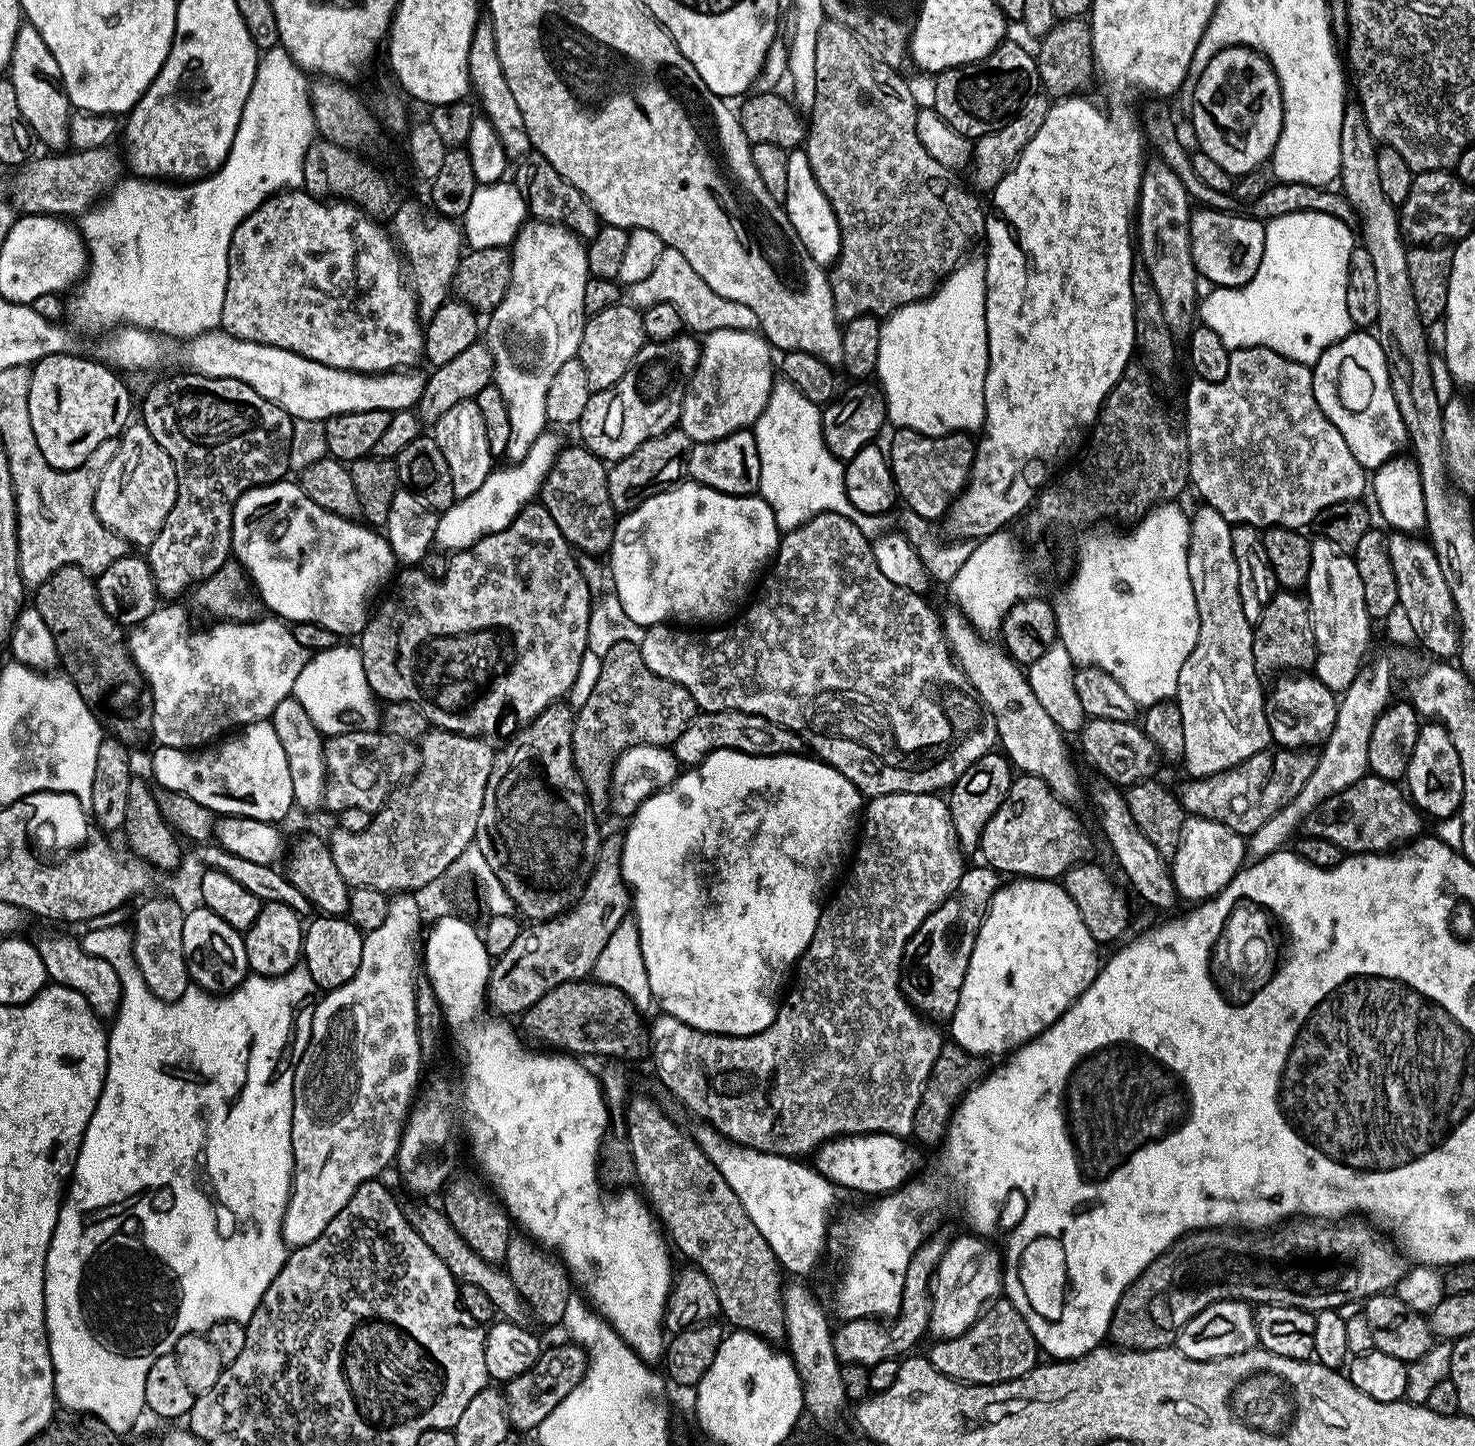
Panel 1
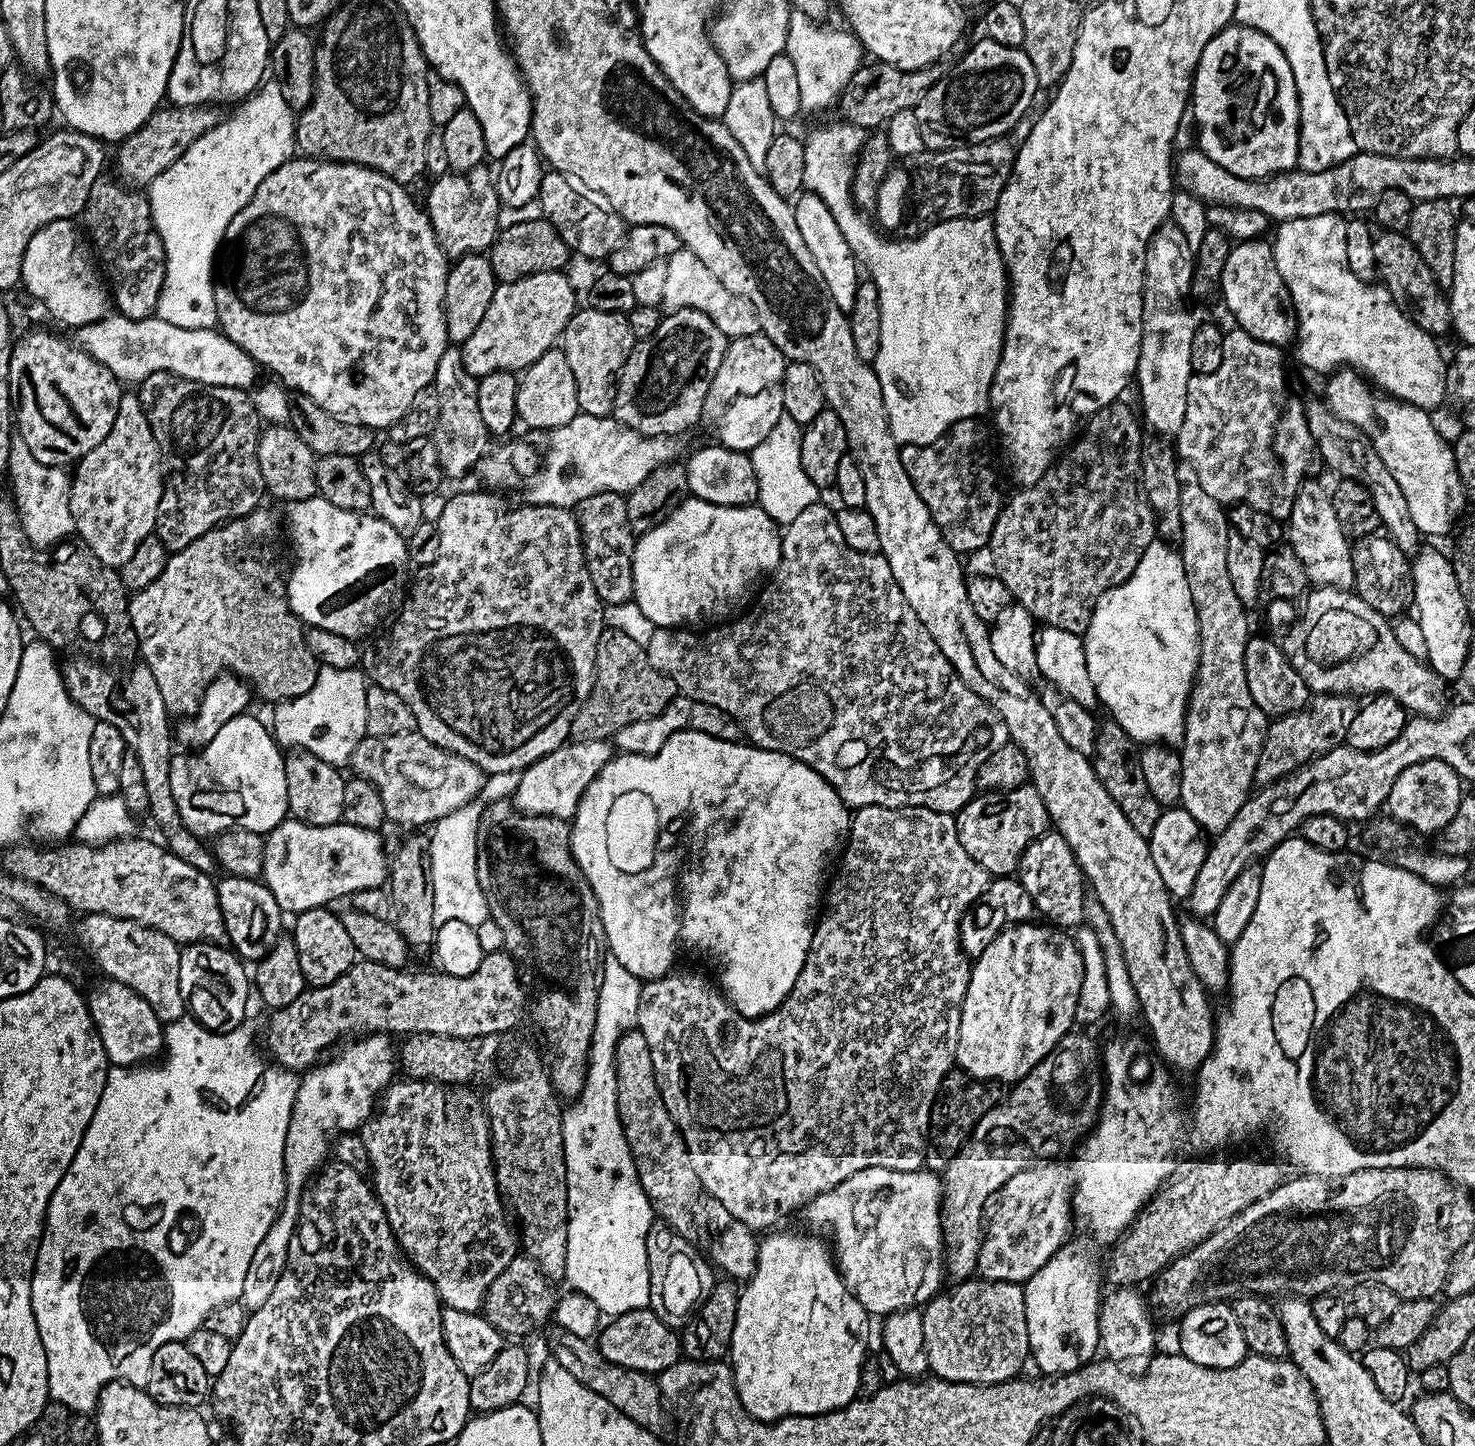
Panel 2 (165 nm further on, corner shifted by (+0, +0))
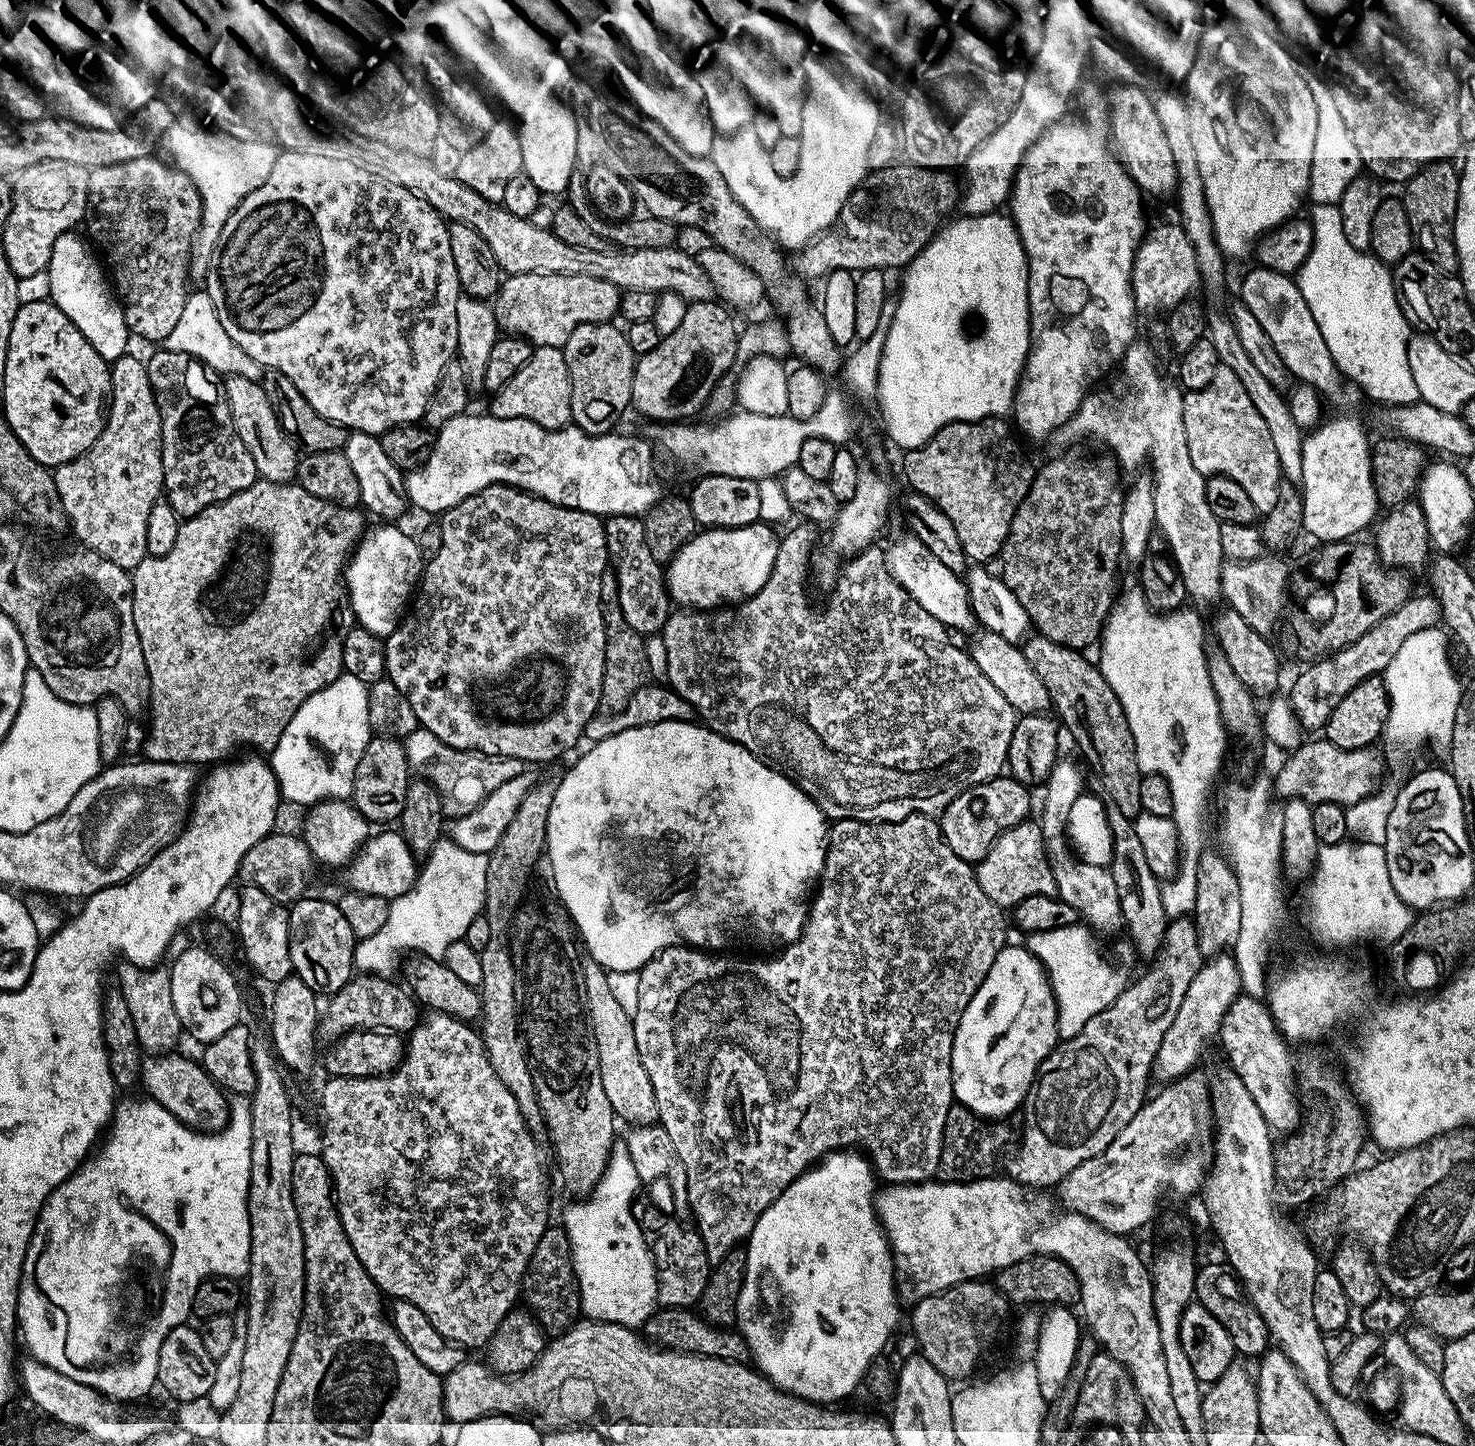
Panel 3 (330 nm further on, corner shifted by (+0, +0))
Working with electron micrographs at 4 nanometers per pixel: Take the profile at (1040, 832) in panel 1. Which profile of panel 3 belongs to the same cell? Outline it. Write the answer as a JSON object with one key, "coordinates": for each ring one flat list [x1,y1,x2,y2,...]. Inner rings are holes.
{"coordinates":[[1001,774,985,784,967,788,939,813,938,823,944,841,948,843,950,850,954,850,954,854,958,854,958,858,969,862,986,858,990,846,1000,833,1029,819,1031,812,1028,811,1032,808,1030,793,1032,792,1028,786,1020,784,1008,774]]}

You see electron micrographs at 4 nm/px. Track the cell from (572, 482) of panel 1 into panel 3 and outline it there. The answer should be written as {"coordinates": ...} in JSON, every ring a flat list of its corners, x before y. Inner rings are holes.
{"coordinates":[[609,516,604,520,604,533,610,571,618,582,618,606,622,606,626,622,645,638,663,633,670,615,666,572,661,561,650,554,650,546,646,546,643,519,640,516]]}

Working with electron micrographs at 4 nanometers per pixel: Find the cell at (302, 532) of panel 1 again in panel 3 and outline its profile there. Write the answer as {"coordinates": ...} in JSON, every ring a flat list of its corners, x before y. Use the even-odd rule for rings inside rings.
{"coordinates":[[380,526,367,533,356,545,343,573,342,580,346,585,346,600,352,605,352,614,355,623,361,628,370,630,370,634,387,638,399,626,410,601,414,596,414,589,422,575,422,557,420,547,415,539,407,536,400,526]]}

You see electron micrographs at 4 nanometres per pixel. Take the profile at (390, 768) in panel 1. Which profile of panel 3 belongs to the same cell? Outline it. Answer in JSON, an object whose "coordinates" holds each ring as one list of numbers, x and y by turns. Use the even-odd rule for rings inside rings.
{"coordinates":[[418,726,410,735,403,737,402,743,408,755,409,769,417,777,430,781,442,798,444,815,455,818,474,810,484,798,504,782,518,778,526,768,523,760,505,756,481,756,475,752,463,752,451,748,436,737,431,727]]}

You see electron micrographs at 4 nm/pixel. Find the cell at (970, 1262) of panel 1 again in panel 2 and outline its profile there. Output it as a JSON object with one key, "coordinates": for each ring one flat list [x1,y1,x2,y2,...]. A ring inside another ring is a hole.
{"coordinates":[[1040,1162,1035,1166,1029,1166,1024,1171,1014,1174,1014,1178,1010,1178,1010,1182,1006,1182,1006,1186,1002,1186,996,1193,986,1220,984,1241,980,1244,976,1263,979,1279,1023,1285,1031,1276,1038,1274,1038,1270,1042,1270,1046,1262,1050,1262,1050,1258,1059,1248,1069,1243,1068,1231,1072,1228,1072,1220,1074,1224,1074,1176,1069,1165,1067,1168,1064,1164,1056,1163,1060,1162]]}

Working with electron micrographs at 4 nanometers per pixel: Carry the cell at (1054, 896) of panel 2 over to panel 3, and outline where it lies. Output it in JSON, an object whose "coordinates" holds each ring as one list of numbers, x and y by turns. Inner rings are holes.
{"coordinates":[[1035,819,1023,820,997,836,986,858,975,865,976,881,982,886,982,894,990,898,1001,910,1015,909,1027,896,1056,895,1054,874,1048,865,1048,852,1044,848,1044,832]]}

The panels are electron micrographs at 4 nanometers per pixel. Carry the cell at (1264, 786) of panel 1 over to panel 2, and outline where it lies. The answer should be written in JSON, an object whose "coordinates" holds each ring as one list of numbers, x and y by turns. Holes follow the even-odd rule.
{"coordinates":[[1316,694,1307,705,1289,716,1275,717,1264,734,1264,749,1258,758,1256,784,1263,786,1297,772,1314,758,1341,747,1348,739,1350,722,1358,714,1360,704,1352,694]]}

